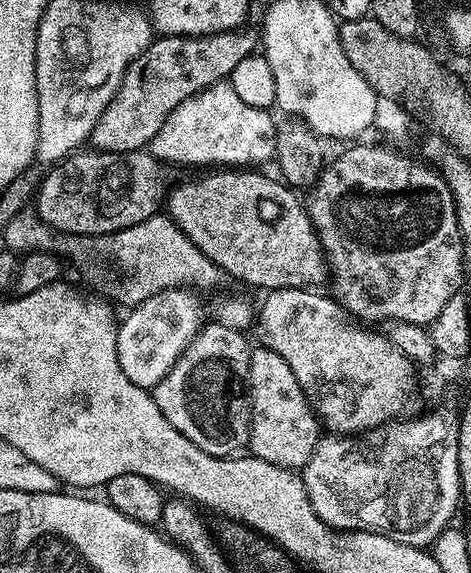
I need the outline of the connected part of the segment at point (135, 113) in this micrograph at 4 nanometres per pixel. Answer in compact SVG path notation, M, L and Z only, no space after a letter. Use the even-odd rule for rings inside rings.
M257 30L225 31L215 35L164 35L155 38L128 65L112 101L100 113L100 121L92 129L88 143L95 151L128 153L149 148L160 133L160 125L168 121L172 109L198 91L214 83L229 80L232 69L244 61L244 57L255 54L260 47Z

